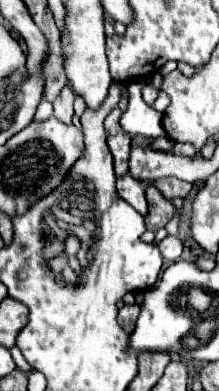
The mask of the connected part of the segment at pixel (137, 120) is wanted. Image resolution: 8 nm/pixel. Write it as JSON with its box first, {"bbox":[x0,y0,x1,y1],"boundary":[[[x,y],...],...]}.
{"bbox":[120,79,166,137],"boundary":[[[132,79],[130,83],[126,83],[128,109],[124,111],[120,125],[130,137],[136,137],[136,135],[162,137],[166,135],[162,127],[162,113],[158,113],[156,109],[144,103],[142,87],[144,87],[144,79]]]}

